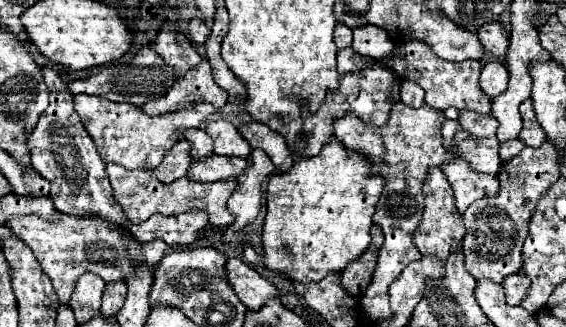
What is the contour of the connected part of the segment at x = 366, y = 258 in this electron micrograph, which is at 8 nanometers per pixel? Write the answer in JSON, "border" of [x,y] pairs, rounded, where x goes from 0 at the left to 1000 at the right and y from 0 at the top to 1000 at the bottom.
{"border":[[[670,691],[655,697],[655,746],[652,758],[631,789],[624,795],[624,807],[617,807],[617,820],[610,820],[610,832],[602,838],[602,869],[606,881],[620,899],[638,911],[645,899],[645,881],[652,875],[655,850],[659,850],[659,826],[666,807],[666,771],[677,752],[677,709],[670,703]]]}

